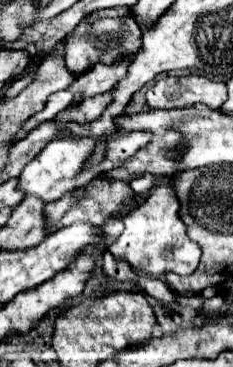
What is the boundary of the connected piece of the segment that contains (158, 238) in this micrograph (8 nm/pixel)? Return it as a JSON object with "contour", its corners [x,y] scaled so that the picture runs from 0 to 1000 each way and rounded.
{"contour":[[[682,482],[648,531],[528,597],[536,624],[519,646],[468,673],[468,689],[511,711],[554,717],[571,733],[622,738],[657,755],[691,755],[725,738],[760,749],[820,749],[854,722],[863,678],[803,646],[760,575],[768,548],[751,542],[751,520],[734,520],[734,482]]]}

